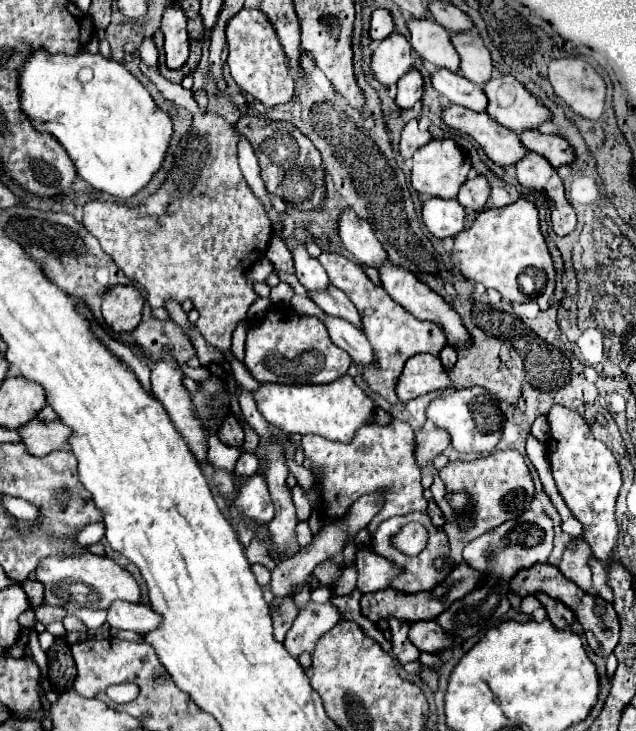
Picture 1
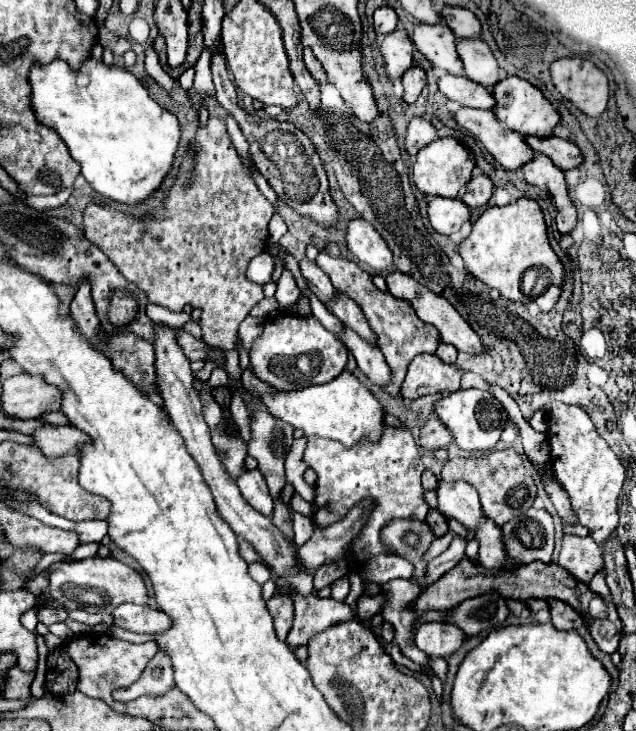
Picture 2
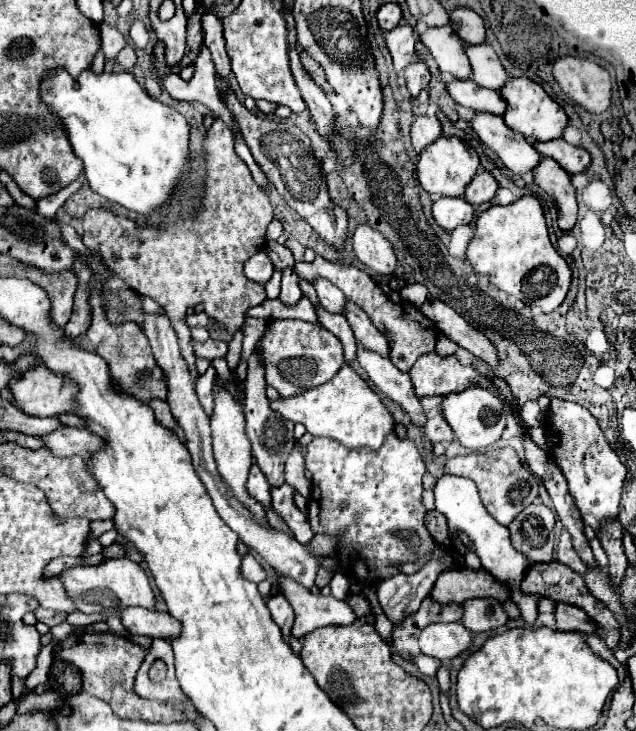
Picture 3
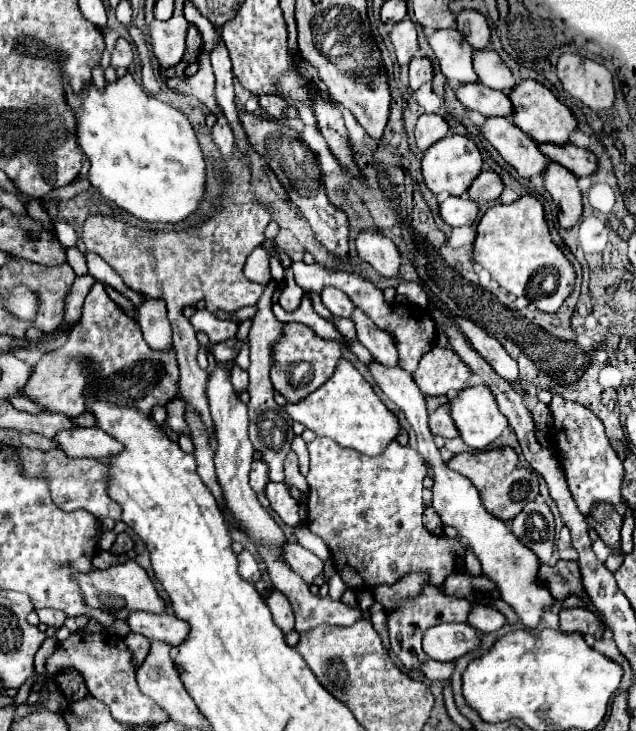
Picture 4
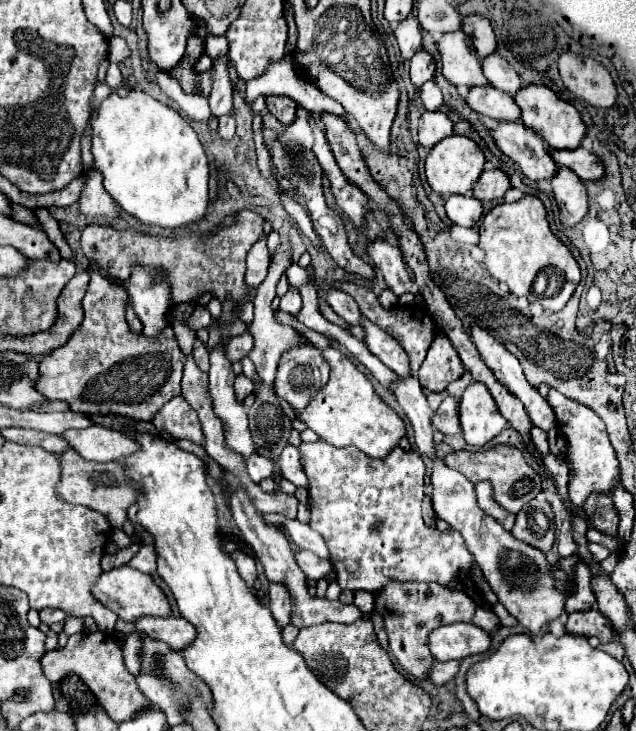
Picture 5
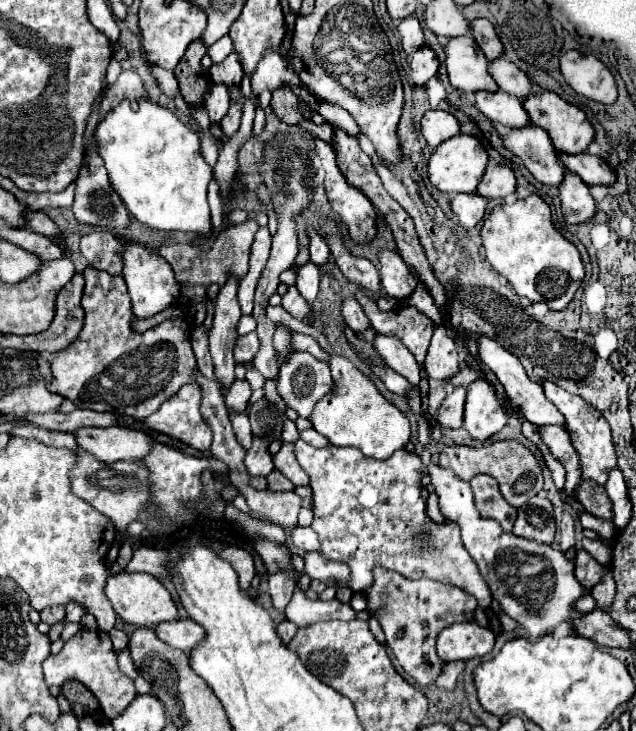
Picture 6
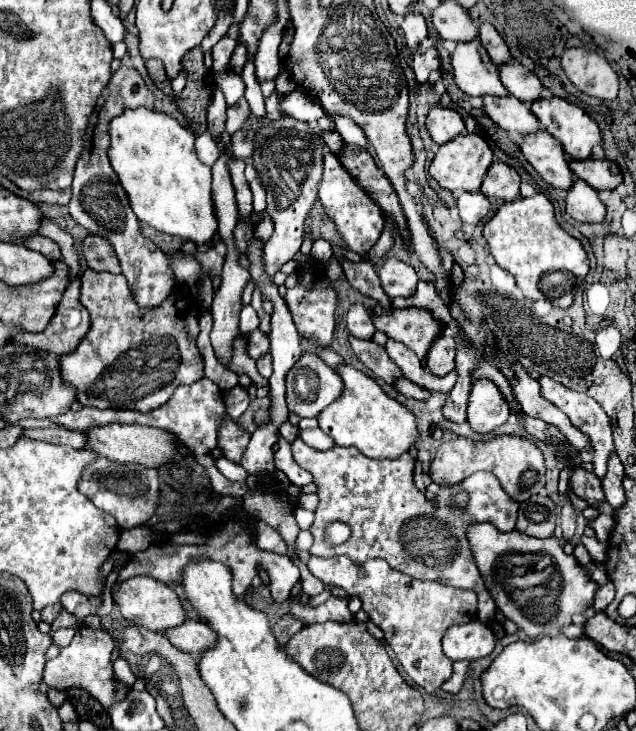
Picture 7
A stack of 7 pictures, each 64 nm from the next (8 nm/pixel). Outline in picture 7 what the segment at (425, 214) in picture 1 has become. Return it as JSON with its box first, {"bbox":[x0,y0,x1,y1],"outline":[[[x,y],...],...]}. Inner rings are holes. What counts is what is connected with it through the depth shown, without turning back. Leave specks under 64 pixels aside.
{"bbox":[456,192,490,226],"outline":[[[464,192],[456,198],[456,206],[460,212],[460,218],[464,224],[476,226],[490,210],[490,202],[488,198],[482,196],[482,192]]]}

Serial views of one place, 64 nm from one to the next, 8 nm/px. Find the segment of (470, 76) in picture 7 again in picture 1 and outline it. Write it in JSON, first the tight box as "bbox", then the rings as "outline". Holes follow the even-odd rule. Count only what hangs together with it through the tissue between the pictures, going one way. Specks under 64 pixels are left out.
{"bbox":[408,18,460,72],"outline":[[[412,18],[408,20],[410,30],[410,44],[412,48],[426,58],[436,68],[448,68],[458,72],[460,58],[448,40],[448,30],[436,24],[430,18]]]}

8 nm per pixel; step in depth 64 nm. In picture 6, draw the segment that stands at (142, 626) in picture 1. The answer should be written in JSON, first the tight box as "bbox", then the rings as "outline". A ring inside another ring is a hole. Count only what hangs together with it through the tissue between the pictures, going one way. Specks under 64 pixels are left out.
{"bbox":[154,620,204,652],"outline":[[[172,620],[172,622],[160,622],[154,626],[154,634],[170,644],[172,648],[178,648],[182,652],[190,652],[200,640],[204,640],[204,628],[198,626],[192,620]]]}

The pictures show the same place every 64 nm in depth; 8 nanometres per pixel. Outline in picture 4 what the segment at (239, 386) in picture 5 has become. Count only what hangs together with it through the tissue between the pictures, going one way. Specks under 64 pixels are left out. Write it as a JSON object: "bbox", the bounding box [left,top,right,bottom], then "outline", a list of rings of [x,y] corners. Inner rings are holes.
{"bbox":[230,364,248,392],"outline":[[[234,364],[234,366],[230,368],[230,382],[232,382],[232,386],[234,386],[236,392],[238,392],[238,390],[246,390],[246,386],[248,386],[248,372]]]}

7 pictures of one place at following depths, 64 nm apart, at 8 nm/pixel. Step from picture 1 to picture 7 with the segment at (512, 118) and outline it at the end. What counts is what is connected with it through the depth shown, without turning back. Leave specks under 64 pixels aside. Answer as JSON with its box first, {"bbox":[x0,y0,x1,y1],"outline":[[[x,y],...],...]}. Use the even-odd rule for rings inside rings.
{"bbox":[530,96,602,160],"outline":[[[552,96],[552,98],[538,98],[532,102],[530,106],[532,114],[538,118],[538,122],[542,124],[544,130],[548,130],[564,148],[564,152],[570,156],[570,158],[576,158],[576,160],[584,160],[588,156],[592,156],[592,146],[596,144],[602,144],[602,136],[600,136],[600,128],[594,120],[590,120],[590,116],[574,106],[574,104],[568,104],[566,100],[558,98],[558,96]]]}

